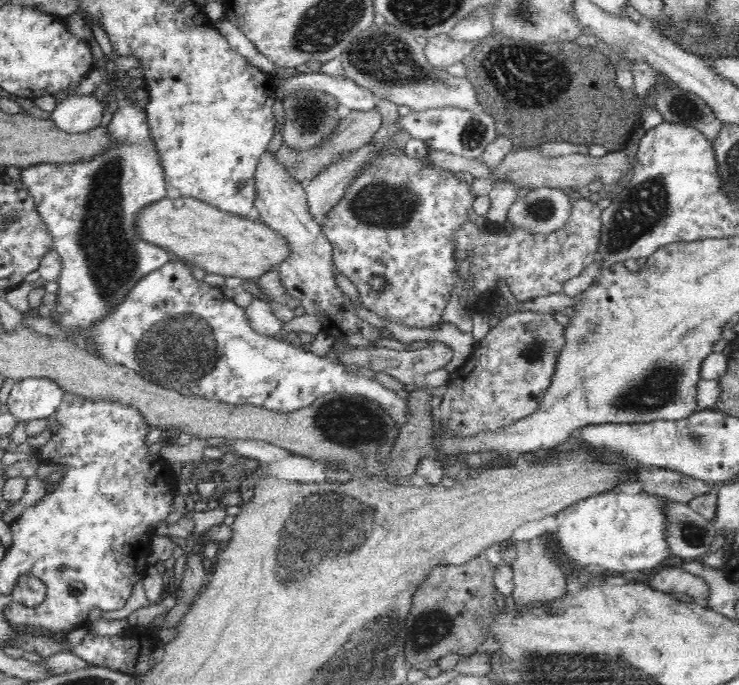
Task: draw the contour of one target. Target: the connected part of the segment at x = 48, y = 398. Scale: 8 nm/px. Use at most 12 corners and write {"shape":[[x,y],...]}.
{"shape":[[26,377],[7,404],[18,421],[56,413],[65,392],[48,377]]}

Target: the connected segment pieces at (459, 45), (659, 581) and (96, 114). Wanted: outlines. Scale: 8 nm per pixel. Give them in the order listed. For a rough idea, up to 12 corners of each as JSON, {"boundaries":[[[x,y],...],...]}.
{"boundaries":[[[440,35],[424,49],[432,69],[446,71],[478,41],[454,42]],[[681,567],[657,571],[649,586],[673,598],[708,600],[708,585]],[[72,94],[50,119],[63,132],[100,126],[106,111],[96,95]]]}

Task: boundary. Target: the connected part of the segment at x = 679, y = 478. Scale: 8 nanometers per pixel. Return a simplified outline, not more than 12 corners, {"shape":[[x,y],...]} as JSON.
{"shape":[[640,470],[645,493],[688,505],[714,483],[672,470]]}

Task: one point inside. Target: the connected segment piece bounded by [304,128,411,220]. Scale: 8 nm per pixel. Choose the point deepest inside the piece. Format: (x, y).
(325, 192)

